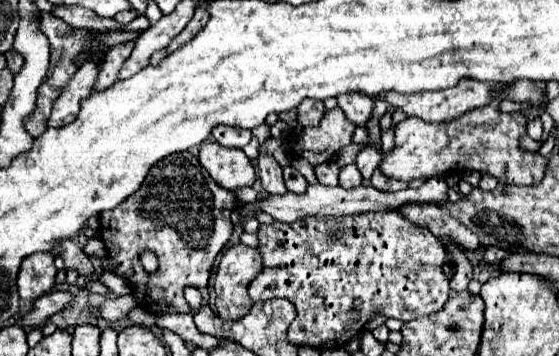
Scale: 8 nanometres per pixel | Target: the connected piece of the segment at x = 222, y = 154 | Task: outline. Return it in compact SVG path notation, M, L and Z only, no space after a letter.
M205 142L199 148L199 162L209 176L227 190L253 186L255 182L255 168L243 150Z

